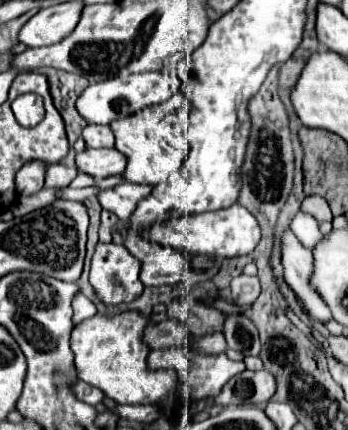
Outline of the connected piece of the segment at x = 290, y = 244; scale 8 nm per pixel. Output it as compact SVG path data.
M290 228L284 230L282 240L282 268L284 268L284 280L288 286L302 298L306 310L310 316L318 318L320 322L326 322L332 318L330 308L324 304L324 300L314 292L310 286L312 276L312 252L300 244L300 240L294 236Z

